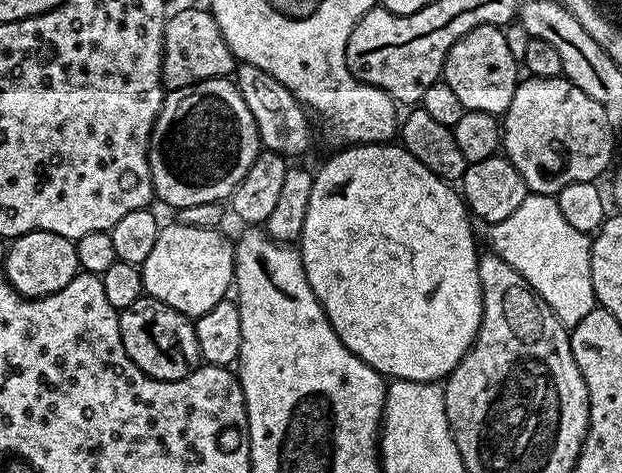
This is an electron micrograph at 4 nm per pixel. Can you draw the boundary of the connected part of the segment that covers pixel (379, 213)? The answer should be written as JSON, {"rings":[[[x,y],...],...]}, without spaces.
{"rings":[[[370,142],[364,146],[348,145],[339,148],[335,155],[320,170],[314,171],[313,192],[309,196],[309,212],[305,212],[305,228],[301,239],[301,253],[305,276],[329,320],[333,332],[365,364],[369,364],[391,380],[413,380],[414,382],[439,382],[457,368],[457,364],[475,343],[475,337],[483,315],[483,293],[479,283],[479,256],[475,250],[475,234],[471,231],[472,219],[461,197],[460,191],[450,182],[442,182],[417,156],[413,156],[401,144]]]}

